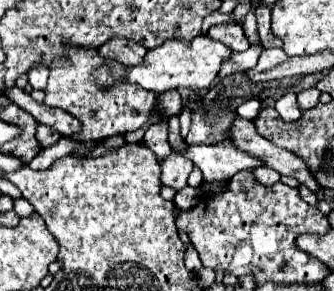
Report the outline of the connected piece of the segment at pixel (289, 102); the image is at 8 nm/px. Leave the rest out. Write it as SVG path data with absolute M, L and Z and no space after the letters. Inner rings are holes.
M288 92L288 94L284 94L280 100L276 100L274 108L276 108L276 112L280 114L280 118L282 118L284 122L296 122L296 120L300 120L300 114L302 114L302 112L298 110L296 94L294 94L294 92Z

